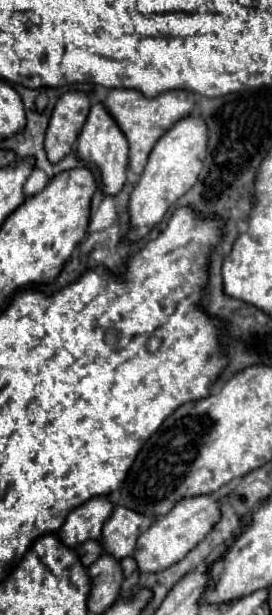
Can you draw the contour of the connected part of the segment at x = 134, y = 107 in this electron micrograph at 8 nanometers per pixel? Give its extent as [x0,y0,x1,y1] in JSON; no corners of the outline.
[104,89,194,175]

